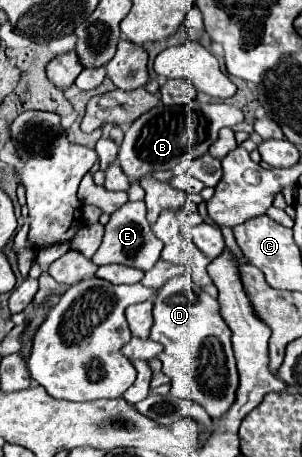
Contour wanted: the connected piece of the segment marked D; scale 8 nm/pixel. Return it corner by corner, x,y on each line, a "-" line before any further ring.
176,276
168,280
154,298
154,324
150,330
150,338
164,346
158,360
162,362
162,372
172,378
170,394
176,398
188,398
198,402
212,418
220,418
234,404
236,388
238,388
238,370
236,358
230,344
230,330
220,316
218,302
208,292
198,288
190,276

